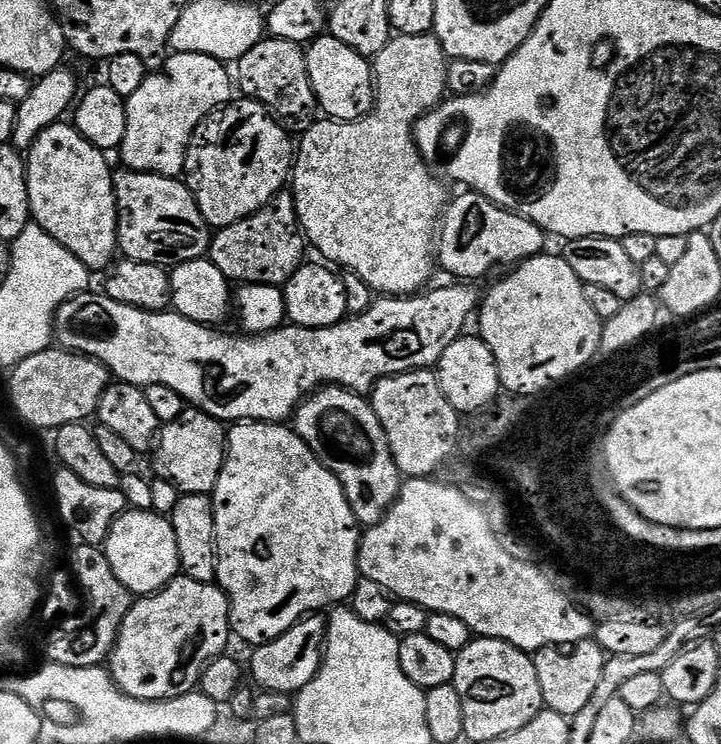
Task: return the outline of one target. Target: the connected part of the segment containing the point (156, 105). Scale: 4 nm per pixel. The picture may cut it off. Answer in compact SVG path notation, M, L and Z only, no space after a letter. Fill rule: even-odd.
M172 52L163 68L149 71L141 88L126 97L126 134L118 149L121 165L129 172L179 177L194 130L212 112L233 103L234 76L224 68L225 61L206 54Z

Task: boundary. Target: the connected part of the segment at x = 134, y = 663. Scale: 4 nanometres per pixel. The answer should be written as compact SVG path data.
M180 574L161 592L137 599L120 627L120 637L110 657L112 681L135 700L173 700L197 691L200 679L211 660L225 655L230 641L232 623L228 595L217 583L194 582L194 578Z

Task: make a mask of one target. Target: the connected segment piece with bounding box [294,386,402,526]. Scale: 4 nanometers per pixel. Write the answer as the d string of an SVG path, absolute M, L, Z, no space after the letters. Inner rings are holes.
M325 386L301 403L294 413L295 420L294 430L344 487L357 524L380 524L400 494L402 474L394 462L394 454L390 454L386 430L382 430L382 422L378 422L371 403L349 388Z

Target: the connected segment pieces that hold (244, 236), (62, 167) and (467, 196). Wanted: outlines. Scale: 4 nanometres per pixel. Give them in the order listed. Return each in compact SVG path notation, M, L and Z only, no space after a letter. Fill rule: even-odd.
M285 190L273 198L264 208L259 208L245 220L221 228L212 237L207 259L222 270L233 285L275 284L283 286L305 263L306 237L300 227L298 210L291 191Z
M68 122L42 130L42 134L38 134L38 142L34 142L34 146L26 154L32 220L39 228L46 230L50 238L66 246L66 250L70 250L70 254L74 254L74 258L78 258L78 262L85 264L93 273L103 273L113 267L120 239L120 211L116 208L116 195L112 185L114 172L113 169L108 169L108 160L104 156L107 155Z
M464 190L461 193L461 196L453 195L451 197L438 225L438 264L439 267L441 264L450 275L456 276L452 278L460 282L476 282L472 280L486 275L491 268L496 268L499 264L515 266L520 261L528 260L531 256L539 256L545 251L546 233L544 229L538 227L527 216L516 210L501 208L499 204L494 203L490 198L486 198L480 192Z

